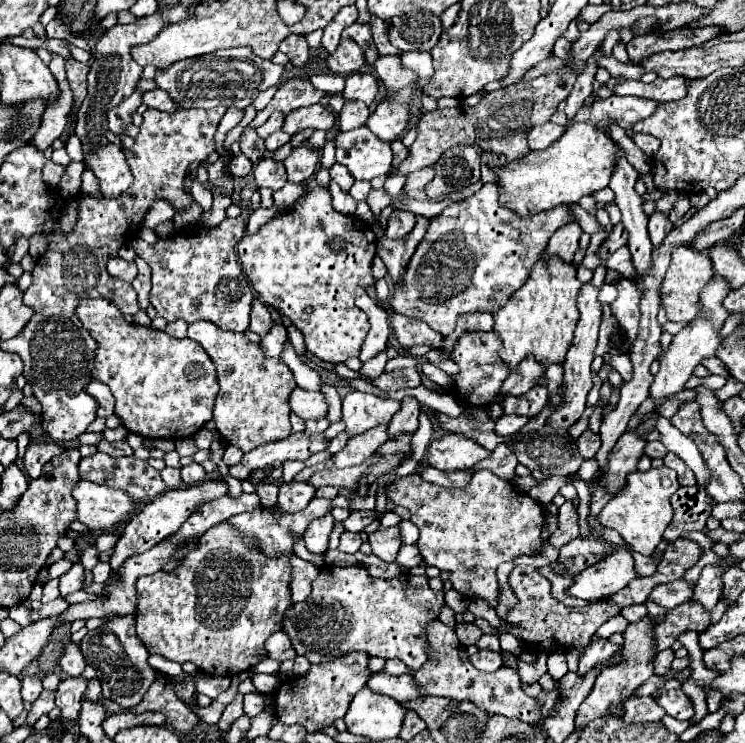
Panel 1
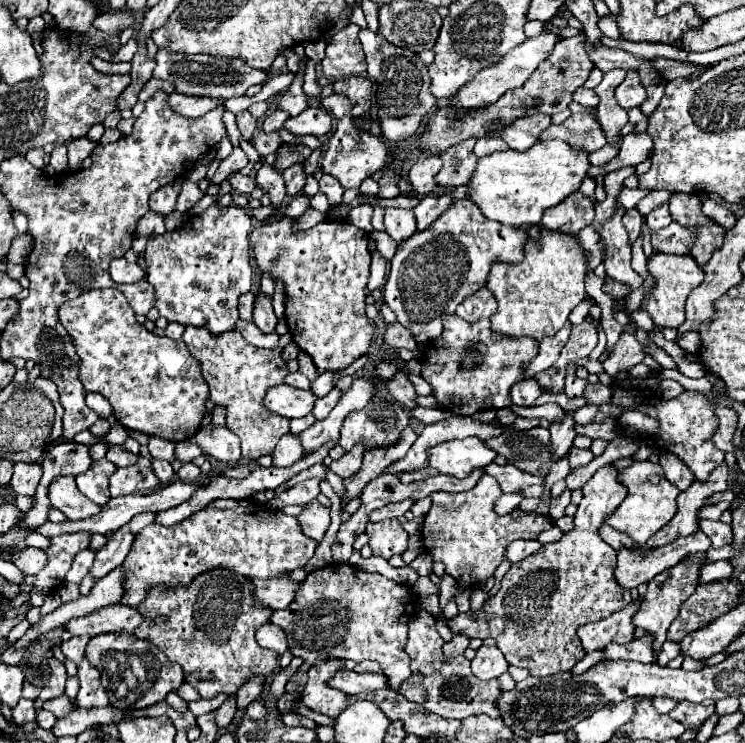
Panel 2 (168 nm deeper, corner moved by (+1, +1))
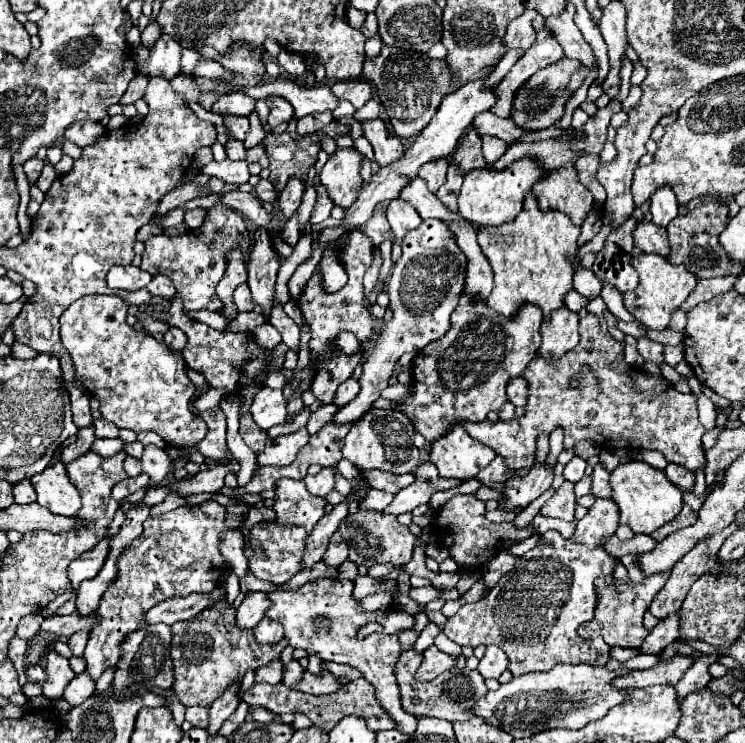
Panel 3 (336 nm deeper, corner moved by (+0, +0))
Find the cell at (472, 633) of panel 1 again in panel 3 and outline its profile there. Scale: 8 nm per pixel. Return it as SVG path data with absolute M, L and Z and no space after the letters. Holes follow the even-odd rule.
M431 646L423 654L423 664L417 670L417 680L419 682L429 682L435 679L435 676L443 674L445 670L451 670L457 664L457 656L441 652L437 646Z

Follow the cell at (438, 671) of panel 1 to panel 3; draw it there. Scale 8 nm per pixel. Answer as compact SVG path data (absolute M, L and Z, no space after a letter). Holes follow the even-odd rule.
M411 646L409 650L401 652L401 658L395 666L395 676L401 686L401 704L403 704L405 712L409 712L413 716L443 718L449 722L457 722L457 720L463 722L463 720L473 718L475 716L473 704L487 692L487 686L485 686L481 674L477 670L469 670L469 668L451 668L449 672L439 674L431 682L417 682L415 672L421 666L421 660L423 660L423 654Z

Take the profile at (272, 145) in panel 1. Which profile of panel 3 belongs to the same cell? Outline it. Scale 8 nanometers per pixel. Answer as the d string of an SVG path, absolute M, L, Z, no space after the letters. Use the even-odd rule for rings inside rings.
M259 142L257 146L253 146L253 148L247 152L247 162L259 162L263 168L269 166L269 160L265 158L265 146L263 146L263 142Z

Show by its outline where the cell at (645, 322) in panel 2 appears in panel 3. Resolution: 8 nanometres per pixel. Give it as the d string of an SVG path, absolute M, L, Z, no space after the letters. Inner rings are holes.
M572 290L565 296L565 304L567 308L573 312L579 312L582 308L586 307L588 303L587 299L575 290Z

